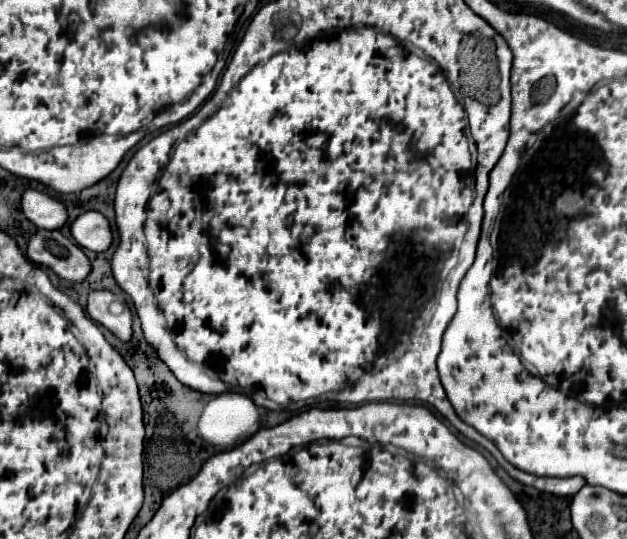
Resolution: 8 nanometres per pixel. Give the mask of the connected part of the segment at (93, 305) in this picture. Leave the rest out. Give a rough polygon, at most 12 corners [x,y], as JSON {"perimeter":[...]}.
{"perimeter":[[88,294],[88,316],[128,342],[132,312],[122,294]]}

